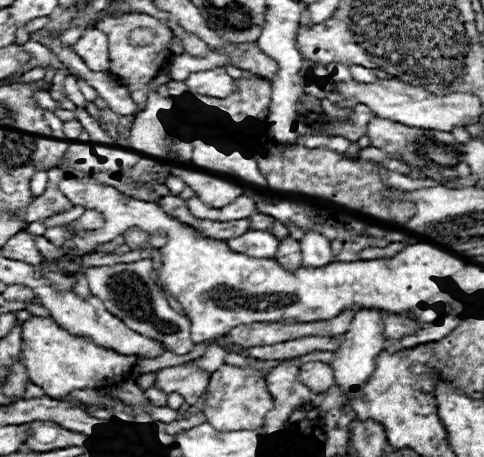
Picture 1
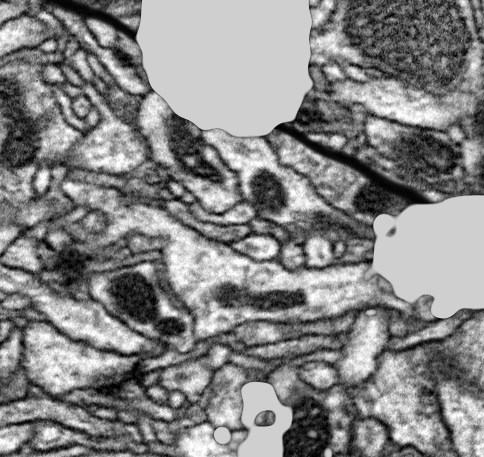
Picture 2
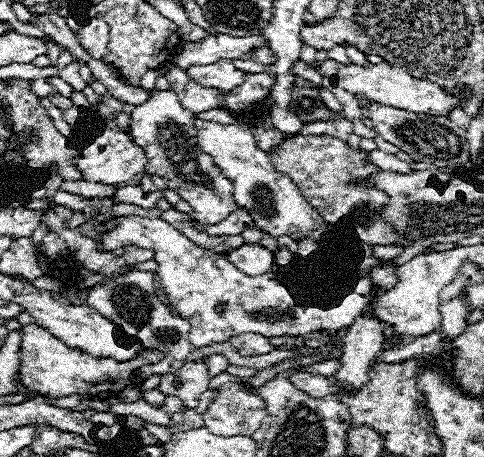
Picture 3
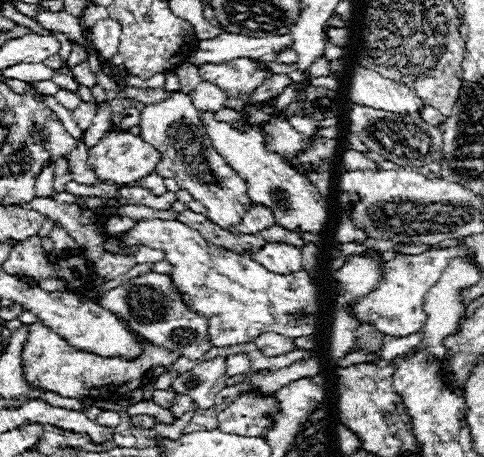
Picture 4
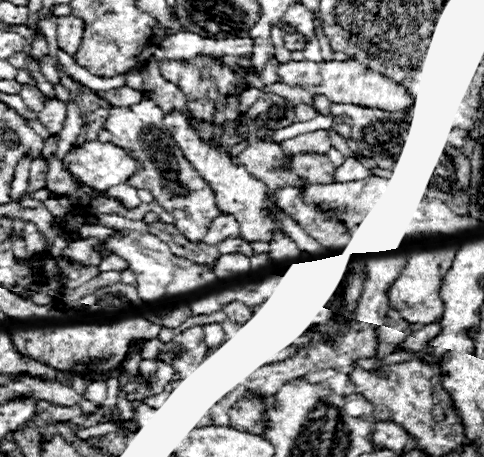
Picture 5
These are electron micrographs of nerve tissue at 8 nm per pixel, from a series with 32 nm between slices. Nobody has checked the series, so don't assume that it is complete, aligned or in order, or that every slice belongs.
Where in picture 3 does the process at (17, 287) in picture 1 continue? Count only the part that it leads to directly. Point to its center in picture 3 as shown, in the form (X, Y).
(10, 310)

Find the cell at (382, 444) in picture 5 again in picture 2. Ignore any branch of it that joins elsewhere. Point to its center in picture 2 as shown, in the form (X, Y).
(370, 438)

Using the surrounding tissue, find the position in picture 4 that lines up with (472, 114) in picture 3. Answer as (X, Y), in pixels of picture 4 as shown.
(449, 114)

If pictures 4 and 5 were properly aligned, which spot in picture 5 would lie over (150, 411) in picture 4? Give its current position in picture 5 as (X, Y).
(136, 381)

